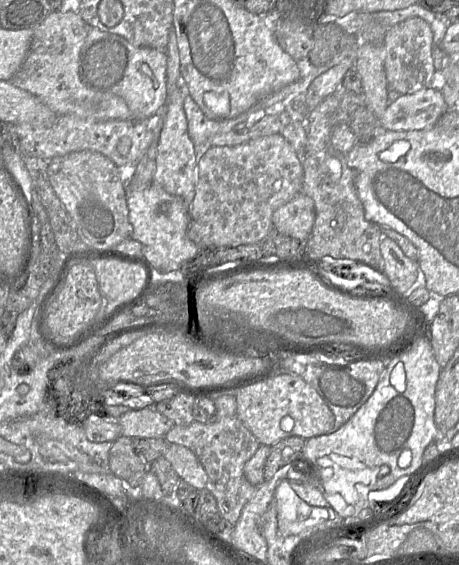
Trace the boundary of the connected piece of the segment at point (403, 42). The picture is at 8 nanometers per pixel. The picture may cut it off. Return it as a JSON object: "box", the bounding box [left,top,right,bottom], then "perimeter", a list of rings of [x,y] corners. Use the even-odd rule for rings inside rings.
{"box":[382,17,442,95],"perimeter":[[[412,17],[389,27],[382,45],[388,90],[395,90],[400,95],[413,94],[429,86],[442,90],[442,73],[434,67],[433,33],[427,22]]]}

